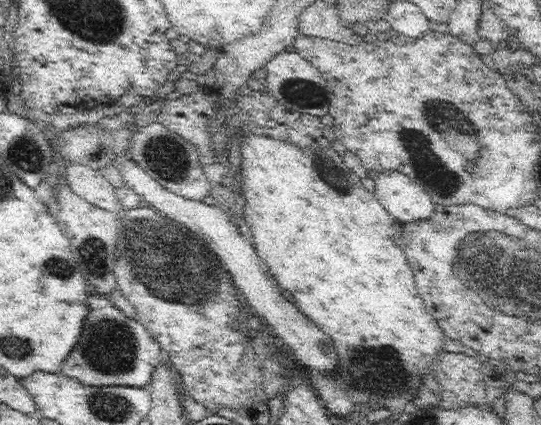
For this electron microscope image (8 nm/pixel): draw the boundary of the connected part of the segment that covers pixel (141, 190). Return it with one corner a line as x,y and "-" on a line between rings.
125,152
115,161
115,165
121,170
125,183
131,186
136,194
142,196
146,202
152,204
154,209
165,217
171,218
176,223
187,225
196,236
202,237
209,248
219,255
221,262
231,271
233,282
243,297
244,304
253,315
257,315
268,326
268,331
280,337
285,346
292,349
294,358
301,366
313,367
313,369
332,369
336,365
336,353
330,341
330,336
322,332
314,322
282,297
276,286
276,280
270,273
266,262
260,259
251,240
238,232
232,224
228,224
228,216
216,205
206,205
203,201
189,201
178,195
164,190
152,177
149,177

